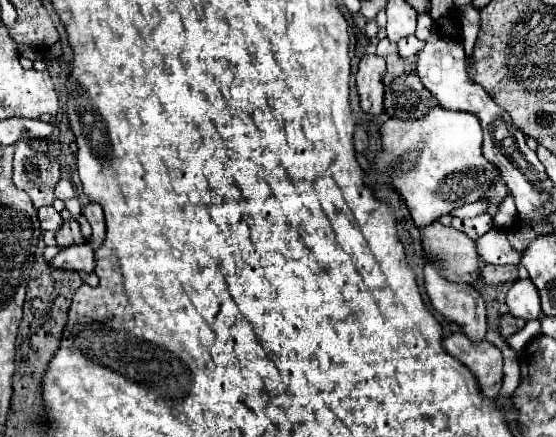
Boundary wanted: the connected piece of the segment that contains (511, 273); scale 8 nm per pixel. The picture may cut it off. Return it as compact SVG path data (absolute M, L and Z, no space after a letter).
M484 266L482 268L482 280L486 284L502 284L502 282L516 282L518 270L516 266Z

